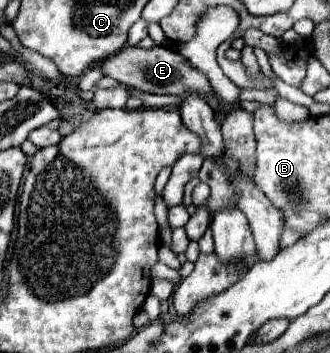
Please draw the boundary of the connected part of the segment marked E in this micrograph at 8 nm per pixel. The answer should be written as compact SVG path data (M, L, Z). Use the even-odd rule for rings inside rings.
M139 46L123 48L119 54L103 60L99 66L105 72L105 76L111 76L121 84L127 84L131 88L137 88L149 94L183 94L187 90L193 90L197 94L207 94L213 90L201 72L197 72L175 50L165 46L153 46L151 50L141 50Z

